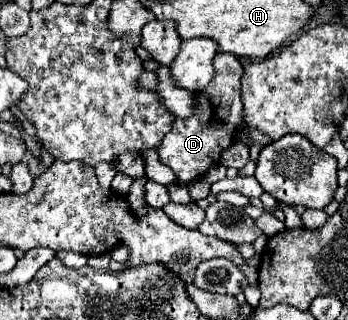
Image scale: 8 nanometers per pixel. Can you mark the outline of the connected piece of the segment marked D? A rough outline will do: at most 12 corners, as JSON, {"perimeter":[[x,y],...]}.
{"perimeter":[[215,59],[191,119],[157,149],[181,183],[203,177],[235,141],[241,63]]}

